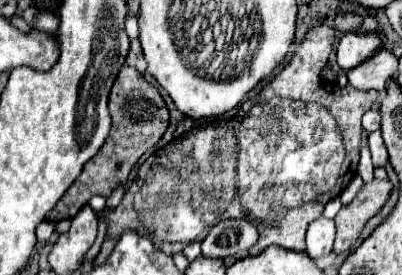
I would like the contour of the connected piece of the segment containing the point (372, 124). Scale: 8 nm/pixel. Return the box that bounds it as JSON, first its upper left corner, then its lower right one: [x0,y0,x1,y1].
[363,110,381,132]

